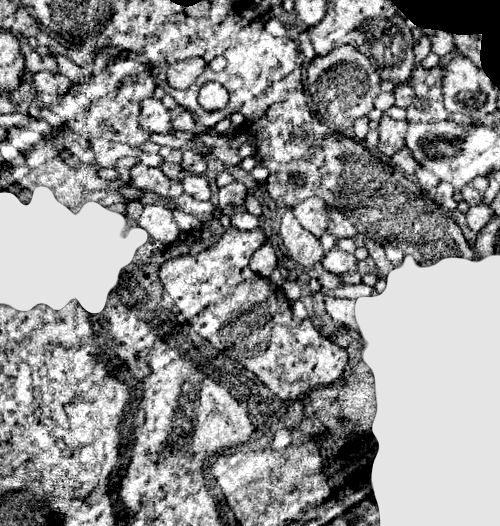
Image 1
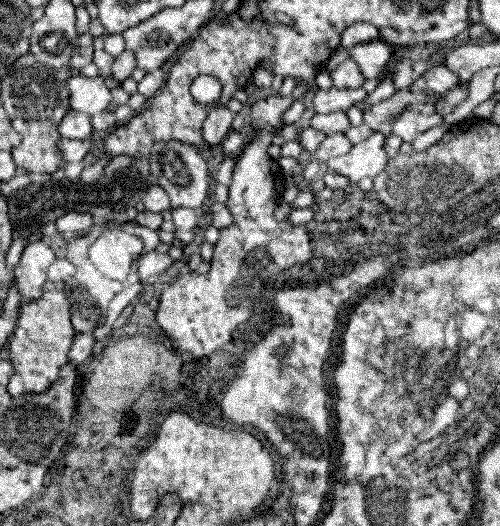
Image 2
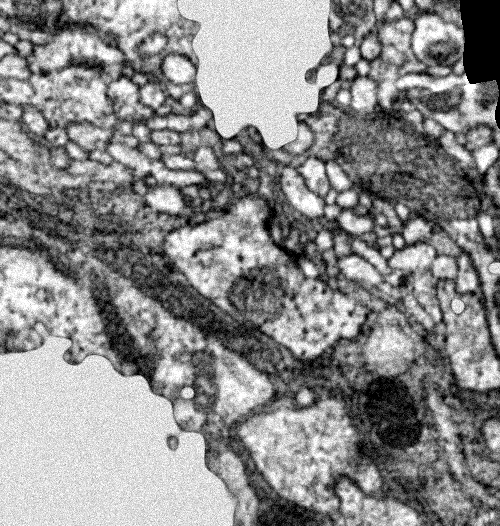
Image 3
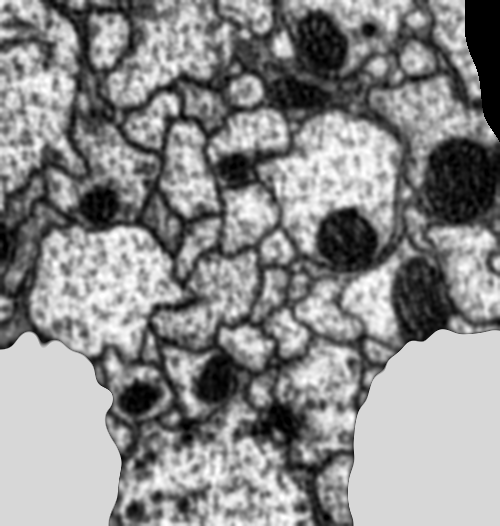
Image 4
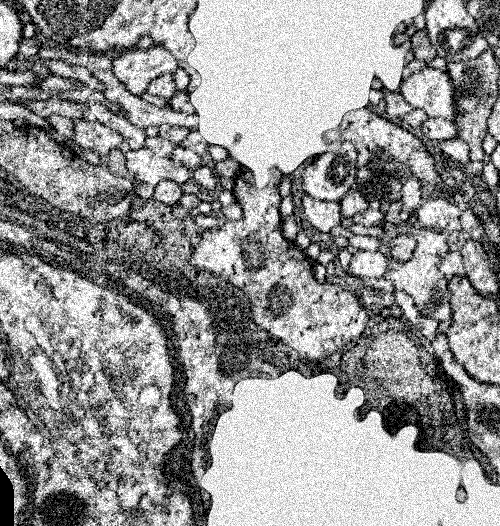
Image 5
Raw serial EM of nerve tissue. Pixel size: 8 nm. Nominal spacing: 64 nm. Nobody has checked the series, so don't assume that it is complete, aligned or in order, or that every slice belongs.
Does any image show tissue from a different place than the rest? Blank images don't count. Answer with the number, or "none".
4

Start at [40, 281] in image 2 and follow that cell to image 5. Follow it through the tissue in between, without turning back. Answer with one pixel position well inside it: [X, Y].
[480, 269]

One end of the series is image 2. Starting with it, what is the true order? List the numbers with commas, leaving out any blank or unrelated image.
2, 5, 1, 3

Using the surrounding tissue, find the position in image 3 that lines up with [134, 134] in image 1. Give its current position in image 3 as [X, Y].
[103, 114]

